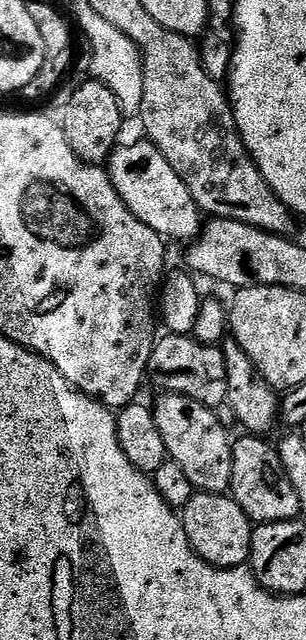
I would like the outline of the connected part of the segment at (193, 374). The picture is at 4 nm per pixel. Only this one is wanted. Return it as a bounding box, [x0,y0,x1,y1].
[150,334,230,410]

